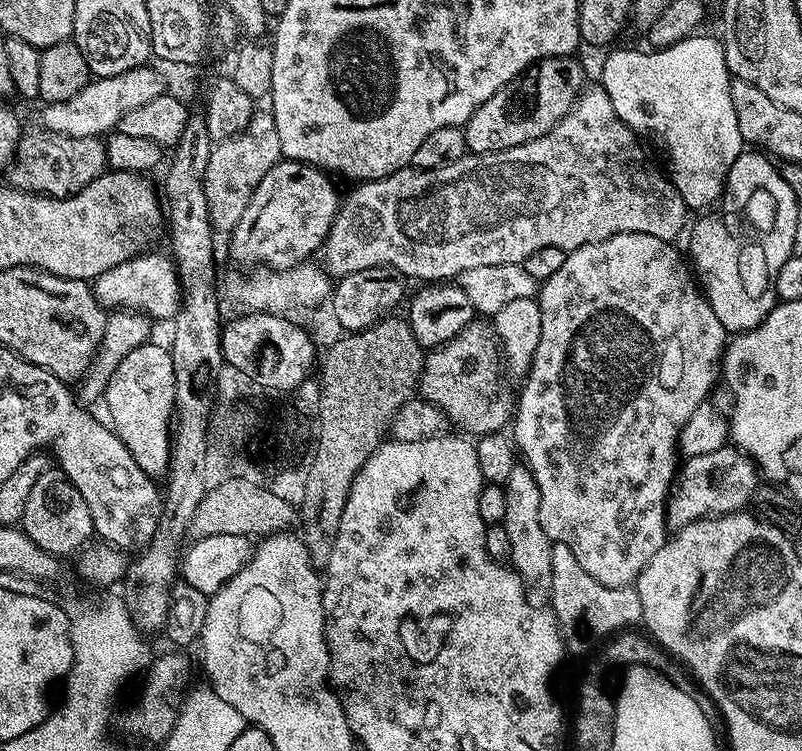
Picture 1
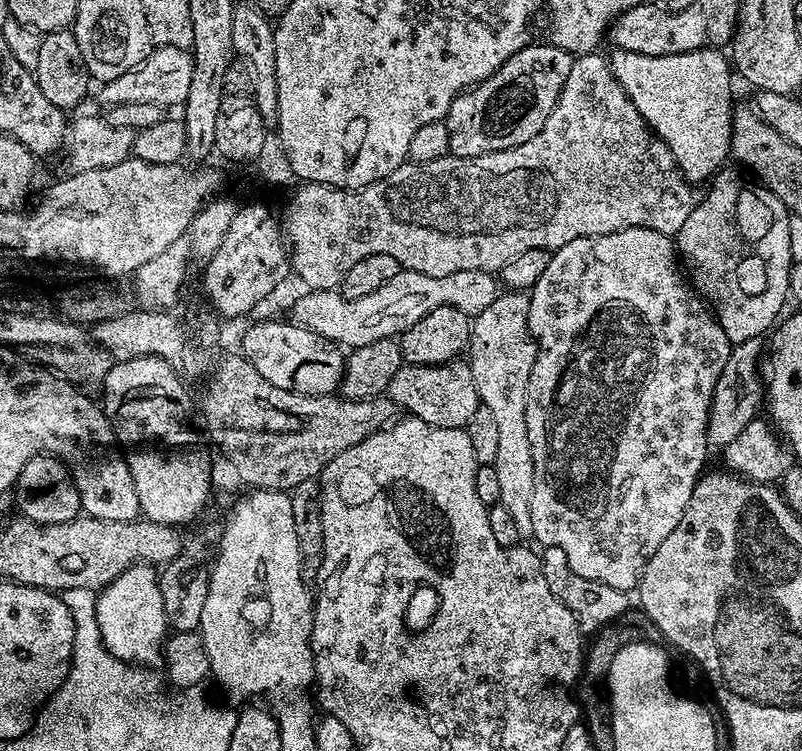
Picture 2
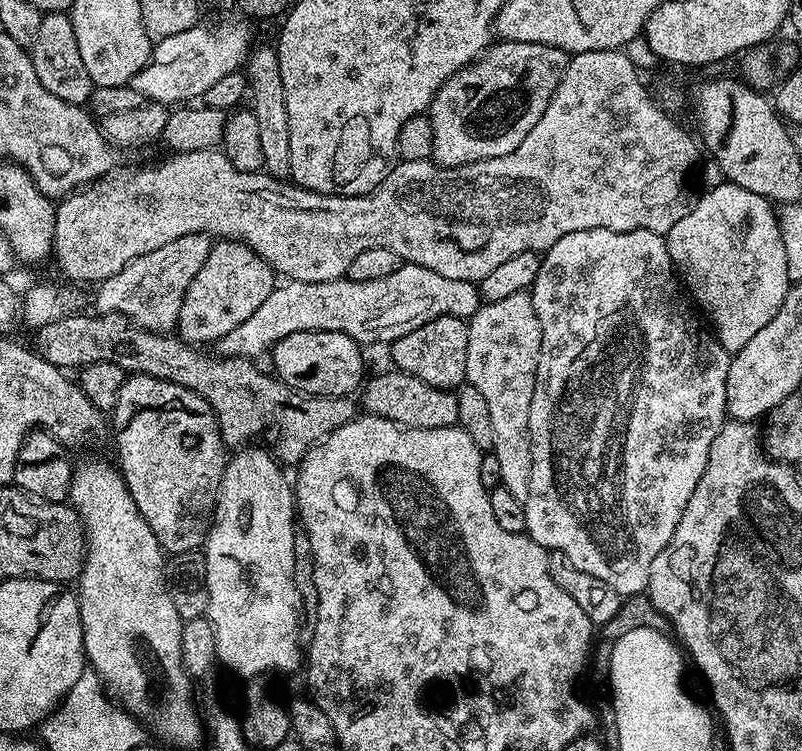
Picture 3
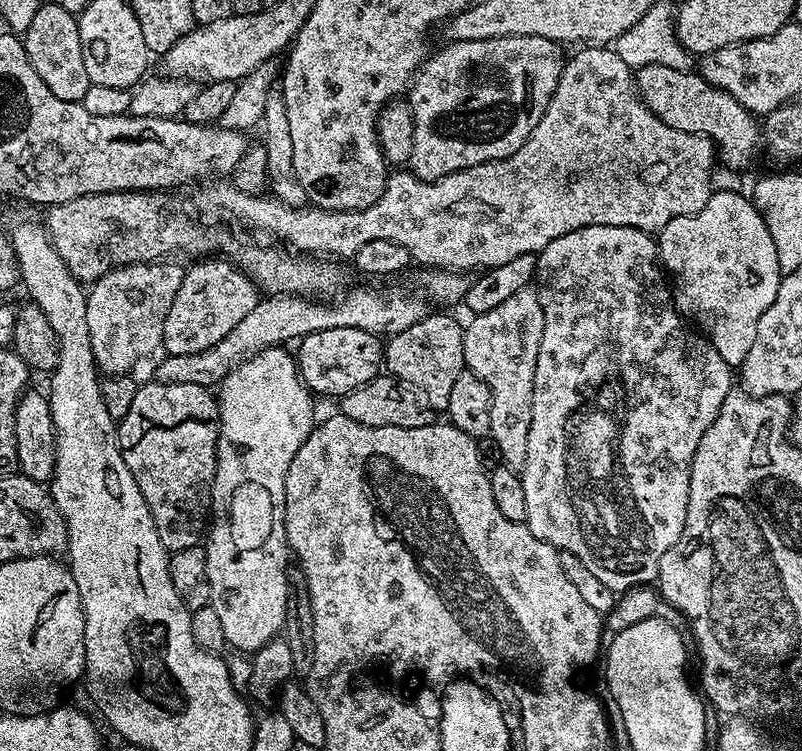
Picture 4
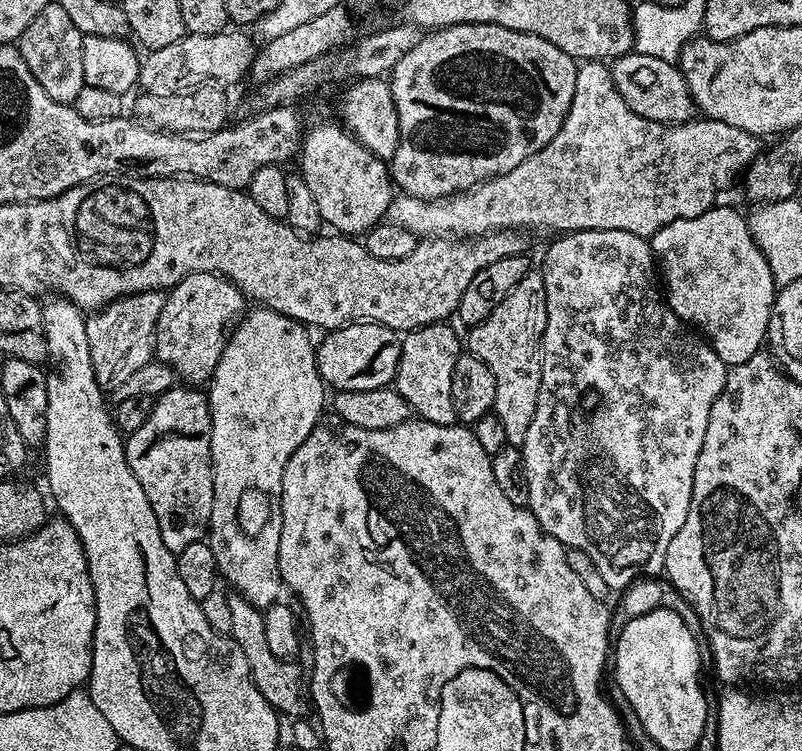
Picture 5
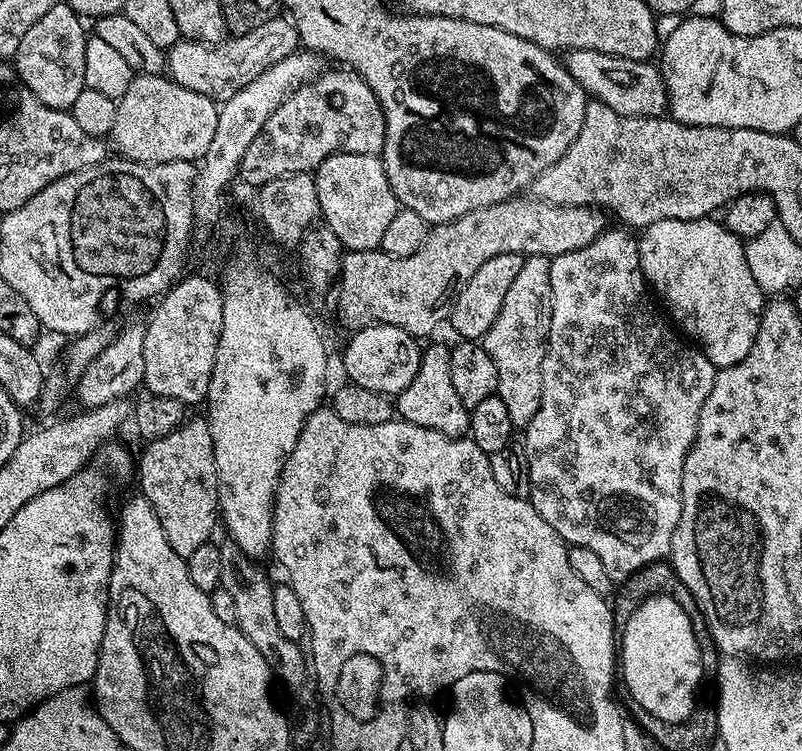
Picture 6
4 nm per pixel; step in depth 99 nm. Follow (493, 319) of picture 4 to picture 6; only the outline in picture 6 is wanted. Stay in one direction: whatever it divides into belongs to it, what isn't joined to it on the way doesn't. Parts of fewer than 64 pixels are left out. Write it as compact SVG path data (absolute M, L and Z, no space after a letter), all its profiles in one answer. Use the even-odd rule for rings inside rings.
M532 254L524 259L522 271L514 277L502 310L494 318L494 326L490 326L482 341L486 354L498 366L496 390L506 402L510 422L516 430L527 428L534 414L538 414L538 406L542 406L542 362L546 358L552 317L551 266L551 259L544 254Z

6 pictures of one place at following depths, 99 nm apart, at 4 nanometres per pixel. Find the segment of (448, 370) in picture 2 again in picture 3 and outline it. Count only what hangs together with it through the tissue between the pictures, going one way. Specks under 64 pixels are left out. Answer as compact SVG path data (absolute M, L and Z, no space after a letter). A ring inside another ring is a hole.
M399 370L391 371L374 377L372 381L369 379L363 385L364 404L362 400L362 408L367 415L381 416L407 428L421 428L422 430L450 428L456 424L458 398L455 391L430 386L426 382L422 382L422 378L414 378Z

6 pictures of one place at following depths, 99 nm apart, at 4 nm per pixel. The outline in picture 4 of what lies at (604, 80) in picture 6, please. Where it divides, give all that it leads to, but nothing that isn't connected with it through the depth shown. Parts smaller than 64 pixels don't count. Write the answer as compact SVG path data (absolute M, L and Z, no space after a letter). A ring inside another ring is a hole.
M642 66L635 69L636 89L639 90L645 106L666 126L690 134L706 136L718 146L718 160L728 168L748 168L756 160L756 155L766 144L762 124L750 110L738 102L726 90L706 82L699 71L683 72L670 66Z

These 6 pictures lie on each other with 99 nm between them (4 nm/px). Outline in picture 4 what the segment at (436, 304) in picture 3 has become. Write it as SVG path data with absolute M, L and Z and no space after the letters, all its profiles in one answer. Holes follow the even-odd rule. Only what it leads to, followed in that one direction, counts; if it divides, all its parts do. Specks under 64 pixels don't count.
M356 292L349 300L332 305L295 294L268 294L257 299L254 310L250 310L250 314L246 314L246 318L242 318L242 322L238 322L238 326L234 326L234 330L230 330L222 342L214 342L214 346L198 354L161 355L161 360L156 364L154 380L157 384L193 384L212 390L223 382L226 374L230 374L236 365L249 360L264 348L284 346L289 343L287 340L296 342L318 330L335 328L357 328L393 336L429 315L429 305L424 304L415 304L410 297L395 296L392 292Z

